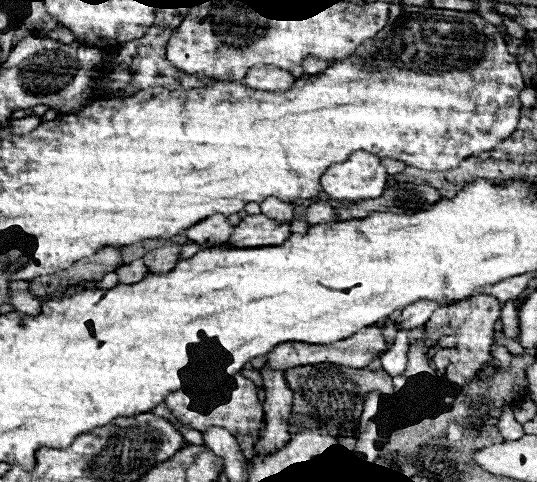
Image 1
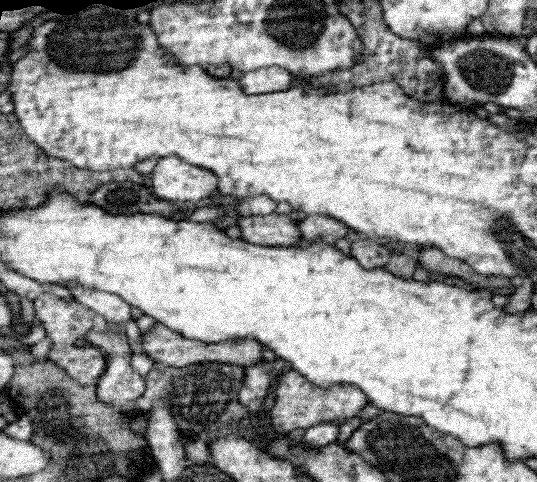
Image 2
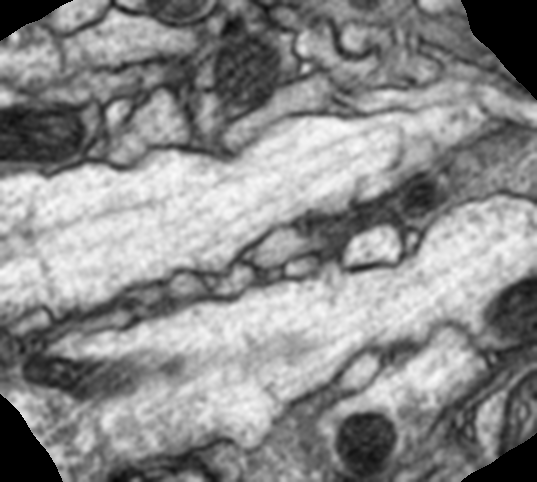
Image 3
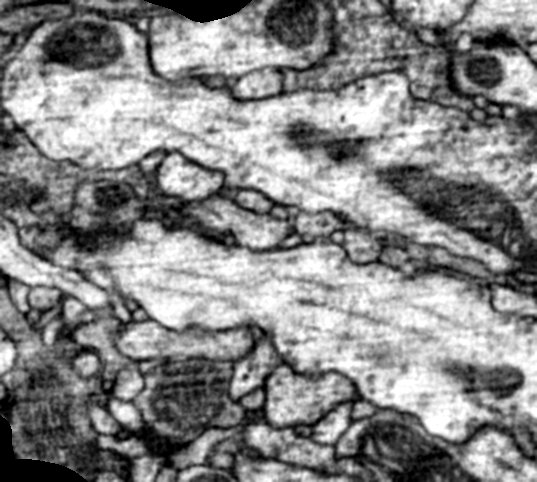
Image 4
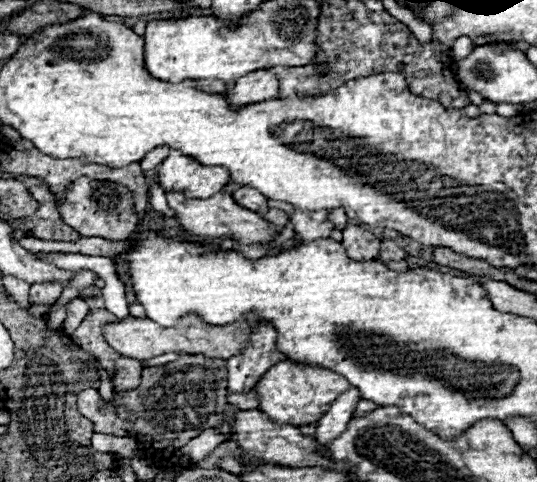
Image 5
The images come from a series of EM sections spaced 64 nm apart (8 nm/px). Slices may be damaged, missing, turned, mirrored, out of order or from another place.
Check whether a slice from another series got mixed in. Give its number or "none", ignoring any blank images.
none

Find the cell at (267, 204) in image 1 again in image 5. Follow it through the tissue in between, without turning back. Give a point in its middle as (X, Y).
(246, 197)

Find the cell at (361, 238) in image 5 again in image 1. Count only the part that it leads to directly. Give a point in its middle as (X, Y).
(162, 260)

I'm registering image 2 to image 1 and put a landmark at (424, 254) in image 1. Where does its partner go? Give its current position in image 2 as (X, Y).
(112, 254)

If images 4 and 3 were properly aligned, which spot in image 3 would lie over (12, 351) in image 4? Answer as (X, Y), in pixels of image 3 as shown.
(424, 9)

